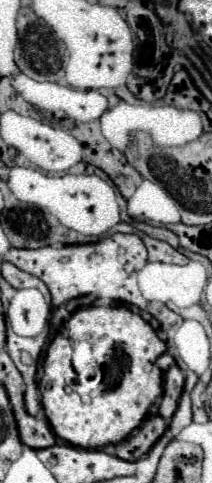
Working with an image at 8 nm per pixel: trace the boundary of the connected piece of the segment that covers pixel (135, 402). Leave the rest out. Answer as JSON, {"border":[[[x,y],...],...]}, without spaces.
{"border":[[[126,306],[116,308],[80,308],[64,326],[66,334],[58,334],[44,360],[44,374],[40,380],[42,408],[52,430],[72,446],[86,450],[100,450],[108,444],[118,444],[132,430],[140,426],[150,406],[162,396],[162,370],[156,366],[166,344],[158,338],[154,328]]]}

